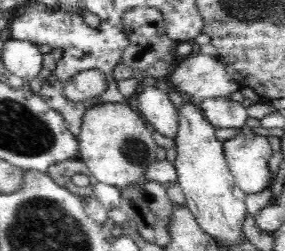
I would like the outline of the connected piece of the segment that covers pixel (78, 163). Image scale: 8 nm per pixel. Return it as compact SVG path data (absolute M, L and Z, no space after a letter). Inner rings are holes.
M79 158L63 160L63 162L57 162L57 164L52 164L48 168L49 177L60 185L62 188L67 188L71 193L75 193L81 197L93 196L93 190L98 184L98 181L90 175L89 167L86 166L85 162L81 161ZM75 174L84 174L89 177L91 183L85 188L79 188L73 184L73 176Z

